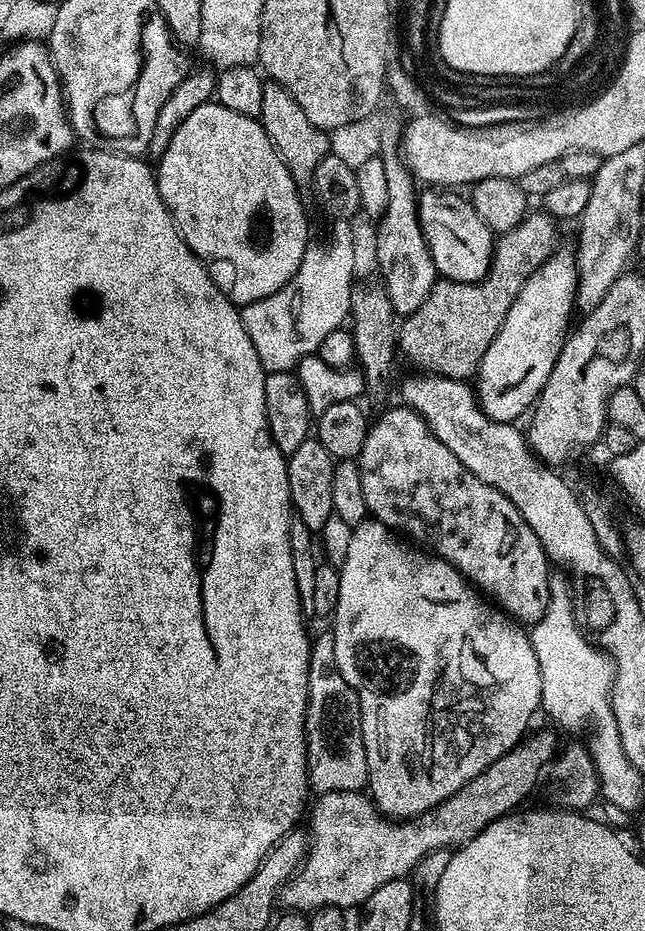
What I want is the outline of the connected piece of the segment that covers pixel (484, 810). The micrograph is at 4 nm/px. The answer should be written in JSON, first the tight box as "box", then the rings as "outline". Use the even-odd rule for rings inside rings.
{"box":[279,731,557,914],"outline":[[[555,731],[536,732],[520,741],[516,747],[511,748],[498,762],[494,762],[478,778],[466,782],[462,790],[455,792],[450,798],[446,798],[438,806],[434,806],[428,812],[420,816],[414,816],[410,820],[393,822],[385,816],[371,799],[363,791],[359,792],[325,792],[315,797],[310,808],[310,815],[306,820],[308,833],[308,852],[304,856],[300,869],[280,889],[279,899],[283,907],[305,914],[311,914],[317,908],[334,908],[337,910],[359,909],[378,890],[378,886],[386,886],[386,882],[403,880],[416,867],[417,862],[428,852],[439,848],[449,850],[465,844],[467,840],[473,840],[479,832],[490,822],[507,816],[508,813],[517,811],[520,804],[536,788],[544,767],[553,763],[557,755]]]}

